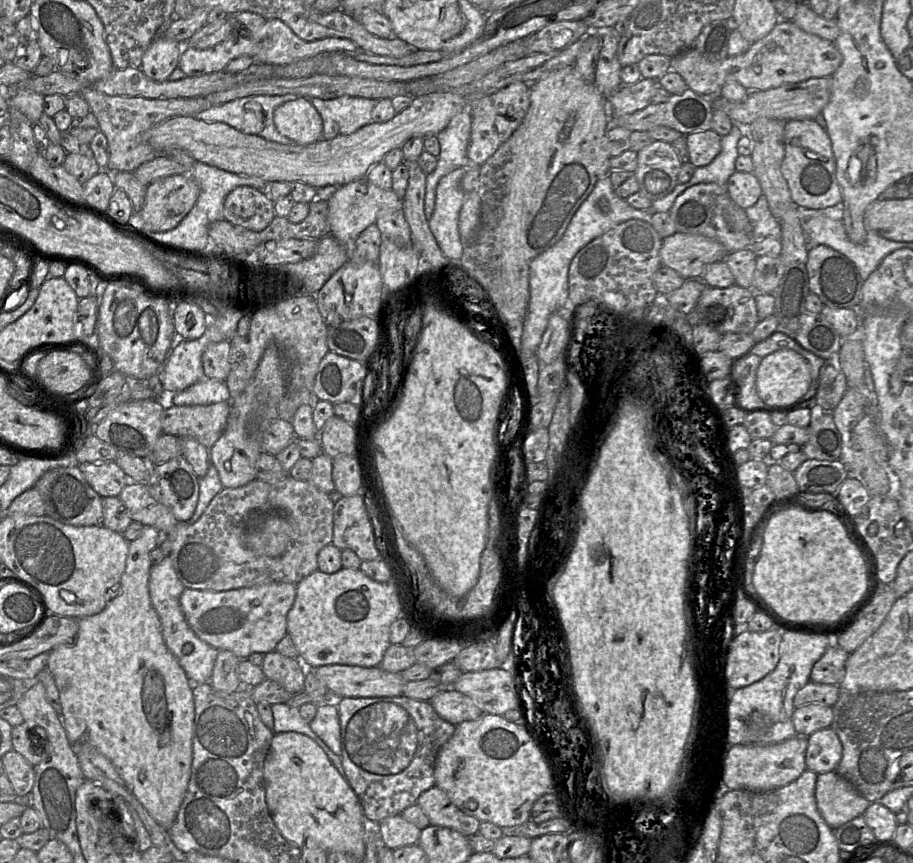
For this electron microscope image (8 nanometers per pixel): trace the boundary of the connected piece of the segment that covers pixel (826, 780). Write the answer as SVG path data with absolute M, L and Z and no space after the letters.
M835 771L817 774L815 799L819 814L831 829L863 815L871 804Z

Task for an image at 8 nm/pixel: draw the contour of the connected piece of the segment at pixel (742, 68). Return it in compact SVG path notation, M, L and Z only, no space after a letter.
M780 20L770 33L752 43L748 50L738 56L727 57L722 61L709 61L699 51L691 47L671 58L670 70L678 73L694 92L709 98L716 94L726 82L735 81L748 91L762 91L782 85L802 82L811 78L831 77L842 63L842 55L834 42L822 39L800 29L789 20Z

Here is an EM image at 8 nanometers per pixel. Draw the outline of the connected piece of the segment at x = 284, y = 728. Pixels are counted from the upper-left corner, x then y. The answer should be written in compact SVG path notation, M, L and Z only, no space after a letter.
M286 703L271 705L273 714L273 733L297 732L311 738L327 755L331 763L338 770L340 775L345 778L345 772L342 766L341 757L335 755L327 745L310 729L307 723L300 715L299 709L291 707Z

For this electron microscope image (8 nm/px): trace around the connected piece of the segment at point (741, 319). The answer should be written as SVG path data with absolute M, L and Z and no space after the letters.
M733 285L728 288L707 286L698 299L695 307L686 314L686 319L693 326L707 325L720 334L745 333L751 334L758 324L755 292L752 289Z

